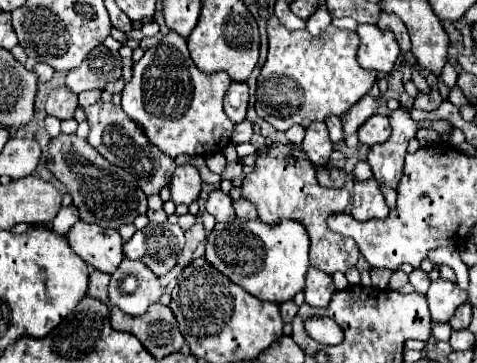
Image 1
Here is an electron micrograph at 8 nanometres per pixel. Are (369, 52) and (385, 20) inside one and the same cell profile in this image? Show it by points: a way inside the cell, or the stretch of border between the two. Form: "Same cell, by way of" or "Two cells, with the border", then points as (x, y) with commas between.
Two cells, with the border (377, 26), (382, 31), (393, 33), (393, 36), (396, 38), (397, 44), (400, 46), (401, 51)

